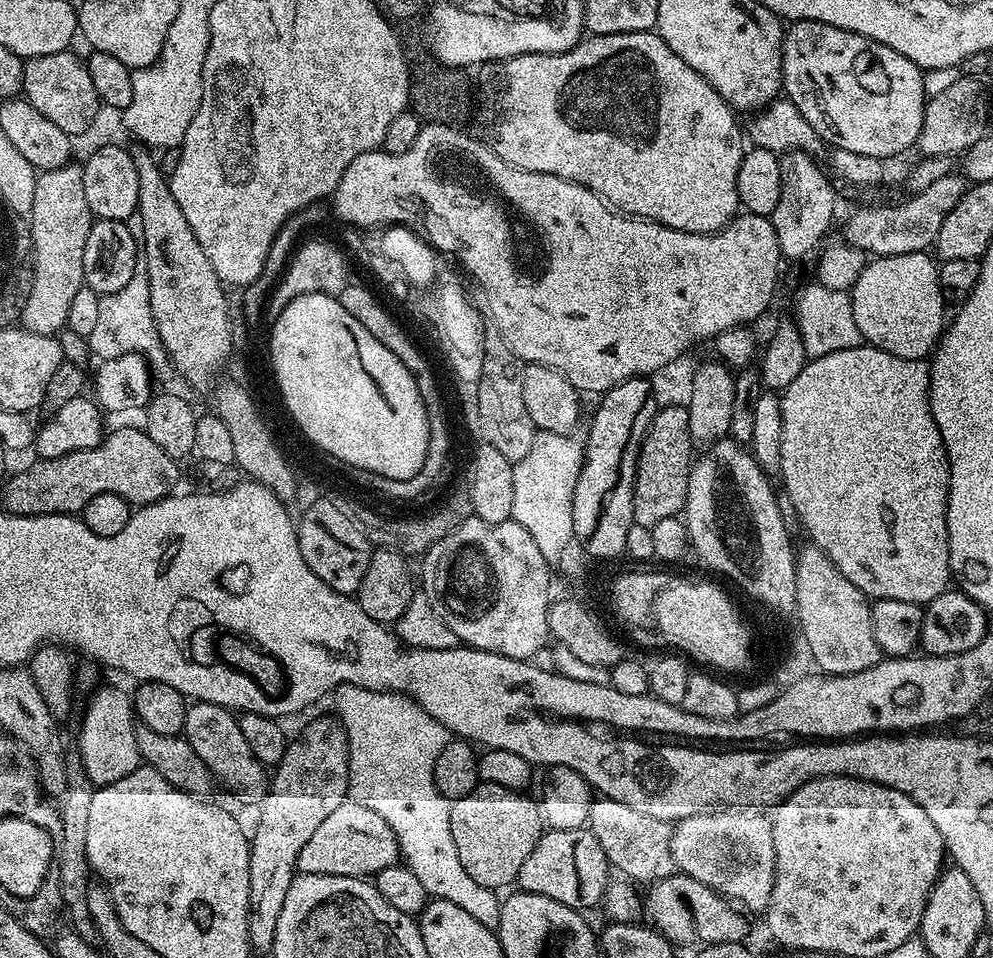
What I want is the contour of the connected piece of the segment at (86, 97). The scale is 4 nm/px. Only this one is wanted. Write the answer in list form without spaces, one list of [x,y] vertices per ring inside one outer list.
[[[69,50],[58,54],[42,54],[30,56],[24,60],[24,90],[23,99],[43,114],[49,122],[54,122],[58,130],[67,136],[79,138],[96,120],[96,115],[102,112],[98,94],[94,90],[94,82],[90,78],[90,70],[83,59],[75,56],[75,51]]]

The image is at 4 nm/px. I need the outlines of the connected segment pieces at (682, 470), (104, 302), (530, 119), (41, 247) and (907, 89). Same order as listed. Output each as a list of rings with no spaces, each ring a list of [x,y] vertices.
[[[682,405],[657,407],[636,459],[636,477],[632,495],[634,502],[632,519],[635,524],[651,529],[654,522],[662,522],[662,518],[680,516],[683,513],[688,489],[688,469],[692,467],[693,459],[694,445],[690,438],[687,407]]]
[[[140,213],[131,215],[125,220],[127,229],[134,237],[135,242],[135,270],[130,282],[114,294],[101,296],[98,304],[97,323],[89,336],[88,346],[97,359],[108,360],[110,357],[120,357],[122,354],[139,352],[148,362],[149,369],[164,374],[171,369],[168,352],[164,349],[158,334],[157,324],[153,320],[153,311],[150,310],[149,275],[146,274],[145,234]]]
[[[655,31],[589,35],[569,52],[527,52],[507,60],[486,63],[479,72],[480,82],[474,86],[474,111],[470,120],[476,123],[476,139],[481,140],[491,152],[498,154],[502,162],[510,162],[510,166],[522,170],[554,174],[563,180],[581,184],[621,214],[656,220],[683,232],[719,232],[741,211],[738,166],[746,151],[746,140],[741,125],[740,128],[736,125],[737,113],[697,72],[690,70],[690,66],[686,66],[686,62],[682,62],[682,58],[678,58],[678,54],[674,54],[674,50],[670,50],[670,46],[666,46],[664,39]]]
[[[69,162],[66,166],[58,166],[58,170],[41,172],[36,177],[34,188],[34,204],[30,213],[33,222],[33,238],[36,256],[39,259],[39,276],[35,283],[26,289],[22,307],[18,312],[18,320],[27,331],[39,336],[56,336],[68,323],[70,305],[74,302],[74,294],[85,287],[84,271],[82,270],[82,250],[86,250],[86,234],[90,234],[93,214],[86,202],[86,190],[82,186],[83,167],[79,163]]]
[[[798,20],[787,25],[782,42],[783,95],[810,122],[817,136],[825,145],[842,150],[854,150],[858,154],[870,154],[870,158],[887,161],[915,145],[923,126],[926,97],[924,72],[906,54],[890,50],[882,42],[874,42],[862,34],[835,28],[813,20]]]

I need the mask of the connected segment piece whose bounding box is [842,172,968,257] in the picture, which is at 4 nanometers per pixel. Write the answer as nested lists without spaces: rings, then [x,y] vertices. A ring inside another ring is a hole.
[[[948,173],[900,204],[870,206],[856,211],[844,228],[843,237],[855,248],[875,257],[927,251],[935,243],[946,214],[957,205],[967,189],[967,181],[961,175]]]

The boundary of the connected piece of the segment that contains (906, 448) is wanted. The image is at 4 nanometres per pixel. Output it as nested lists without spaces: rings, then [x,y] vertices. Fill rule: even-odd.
[[[861,346],[809,359],[801,373],[780,396],[782,458],[778,476],[779,479],[784,479],[783,491],[794,504],[803,531],[808,531],[807,539],[817,544],[836,563],[838,570],[842,570],[842,574],[850,578],[850,582],[854,582],[854,586],[858,586],[858,590],[862,590],[873,601],[897,600],[927,606],[934,598],[949,591],[953,579],[948,541],[948,455],[942,434],[938,434],[934,414],[930,410],[928,391],[931,385],[932,373],[924,360],[907,360],[883,352],[880,348]]]

